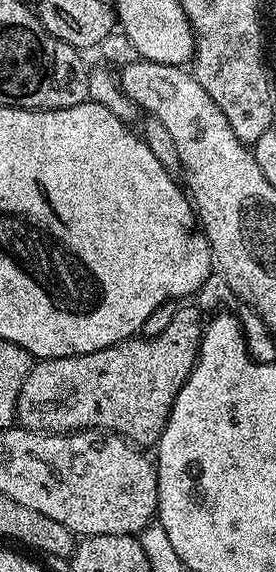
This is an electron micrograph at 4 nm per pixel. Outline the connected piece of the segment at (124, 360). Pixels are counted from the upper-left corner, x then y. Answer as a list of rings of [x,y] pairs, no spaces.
[[[190,304],[179,305],[178,311],[172,316],[172,324],[168,324],[168,328],[164,328],[158,338],[135,336],[96,352],[35,361],[18,397],[17,421],[27,430],[51,434],[105,430],[111,434],[122,435],[135,447],[153,447],[168,424],[172,404],[196,364],[198,349],[202,343],[204,317],[202,318],[196,307],[186,305]]]

